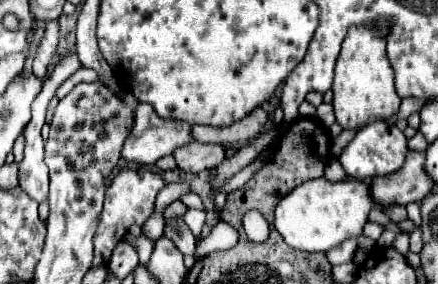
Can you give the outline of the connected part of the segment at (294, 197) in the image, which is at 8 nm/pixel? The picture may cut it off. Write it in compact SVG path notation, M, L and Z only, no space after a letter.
M323 177L311 179L295 187L285 195L275 209L275 229L281 233L285 243L299 251L329 251L349 237L359 237L367 215L373 209L369 197L369 185L357 179L347 181L325 181Z

